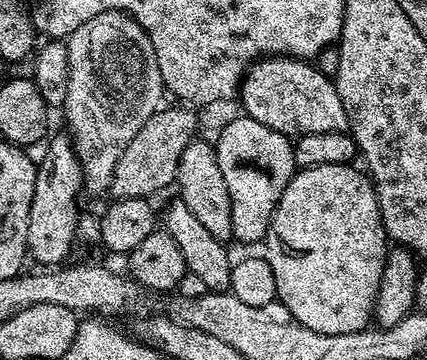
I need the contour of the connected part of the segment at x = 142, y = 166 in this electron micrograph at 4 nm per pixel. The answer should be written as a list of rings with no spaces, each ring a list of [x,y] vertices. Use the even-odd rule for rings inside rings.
[[[185,106],[177,107],[181,108],[158,108],[151,118],[147,118],[147,122],[143,122],[139,134],[127,142],[127,150],[123,150],[109,183],[109,192],[114,197],[149,198],[152,192],[161,192],[176,181],[179,158],[183,158],[183,150],[187,150],[187,146],[198,135],[197,116],[193,113],[196,111]]]

